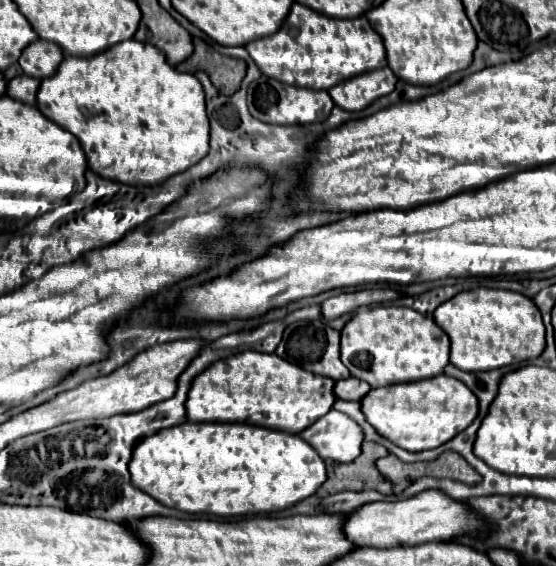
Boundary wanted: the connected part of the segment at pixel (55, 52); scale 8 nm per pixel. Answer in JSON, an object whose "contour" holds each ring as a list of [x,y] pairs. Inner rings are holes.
{"contour":[[[36,40],[28,48],[24,48],[18,62],[20,62],[24,74],[36,76],[42,80],[42,78],[52,76],[52,72],[56,72],[62,58],[64,58],[64,54],[58,44],[48,42],[48,40]]]}

